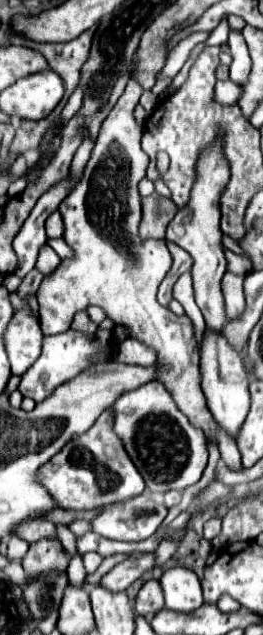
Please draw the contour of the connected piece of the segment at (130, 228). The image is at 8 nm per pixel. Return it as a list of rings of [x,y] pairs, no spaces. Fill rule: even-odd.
[[[131,80],[127,84],[119,102],[115,104],[115,108],[111,110],[111,114],[107,116],[107,120],[101,126],[93,154],[85,166],[83,178],[79,180],[75,190],[69,194],[69,198],[65,198],[65,202],[61,202],[61,206],[59,206],[59,212],[63,214],[63,222],[65,222],[65,242],[75,250],[75,258],[63,260],[59,270],[51,276],[45,276],[41,288],[37,290],[41,330],[47,336],[61,334],[61,332],[69,330],[71,320],[79,310],[85,310],[87,306],[99,306],[101,310],[105,310],[107,318],[111,318],[115,324],[123,324],[125,328],[129,328],[129,338],[137,338],[139,342],[145,342],[145,346],[155,350],[155,354],[157,354],[155,366],[163,366],[161,370],[157,370],[157,380],[165,384],[165,388],[173,396],[179,410],[189,418],[191,426],[201,430],[205,434],[207,442],[217,444],[225,466],[229,470],[237,472],[237,470],[243,470],[243,464],[241,464],[241,454],[235,448],[235,440],[231,440],[229,434],[225,434],[225,430],[221,430],[221,426],[217,426],[217,422],[213,422],[209,408],[207,408],[207,400],[199,386],[199,354],[197,354],[193,322],[187,316],[173,314],[169,308],[165,308],[157,302],[159,284],[163,282],[165,274],[171,268],[171,254],[167,250],[167,244],[165,244],[165,240],[153,240],[153,238],[143,240],[139,236],[141,196],[139,196],[137,184],[145,176],[145,170],[149,164],[149,156],[141,150],[143,128],[135,122],[135,116],[133,116],[133,108],[139,104],[141,92],[143,90],[135,80]]]

